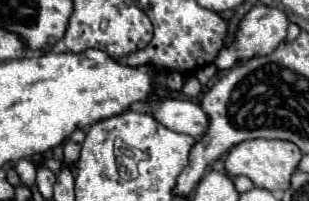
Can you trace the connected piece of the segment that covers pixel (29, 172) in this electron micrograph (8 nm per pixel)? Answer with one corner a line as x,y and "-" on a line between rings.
20,160
16,164
16,172
20,176
20,180
24,184
34,184
34,176
36,176
36,166
30,160

